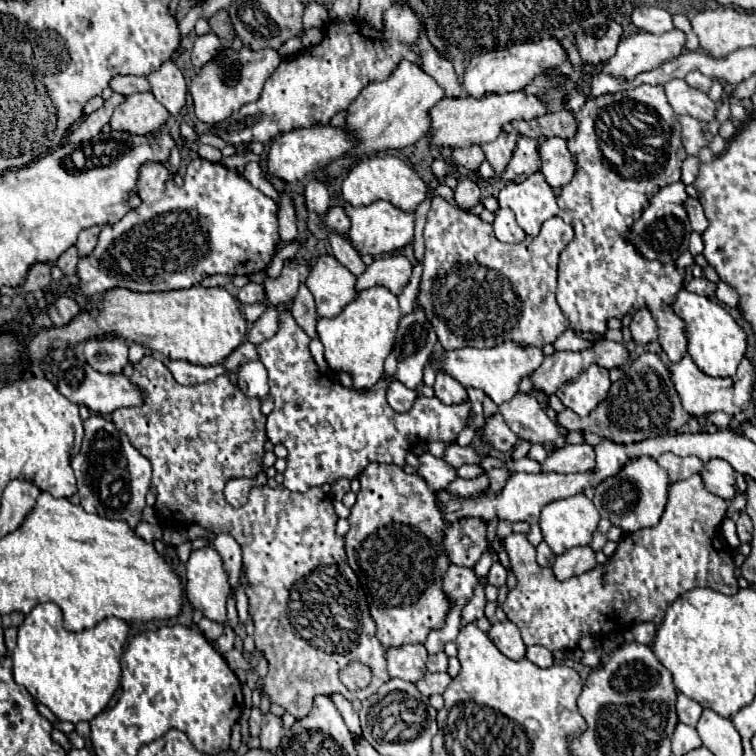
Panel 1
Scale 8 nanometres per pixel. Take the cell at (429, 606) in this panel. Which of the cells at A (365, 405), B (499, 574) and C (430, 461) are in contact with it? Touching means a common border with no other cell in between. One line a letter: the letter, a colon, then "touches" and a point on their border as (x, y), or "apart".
A: touches (380, 462)
B: apart
C: touches (426, 482)

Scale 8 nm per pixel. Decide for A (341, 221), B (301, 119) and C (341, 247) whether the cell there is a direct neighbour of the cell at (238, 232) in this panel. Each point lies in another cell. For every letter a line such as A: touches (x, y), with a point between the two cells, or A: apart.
A: apart
B: apart
C: apart

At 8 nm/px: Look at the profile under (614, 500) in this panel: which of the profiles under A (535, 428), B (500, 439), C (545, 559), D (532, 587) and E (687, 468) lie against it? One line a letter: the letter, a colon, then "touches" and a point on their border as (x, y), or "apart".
A: apart
B: apart
C: apart
D: touches (660, 516)
E: touches (662, 469)

